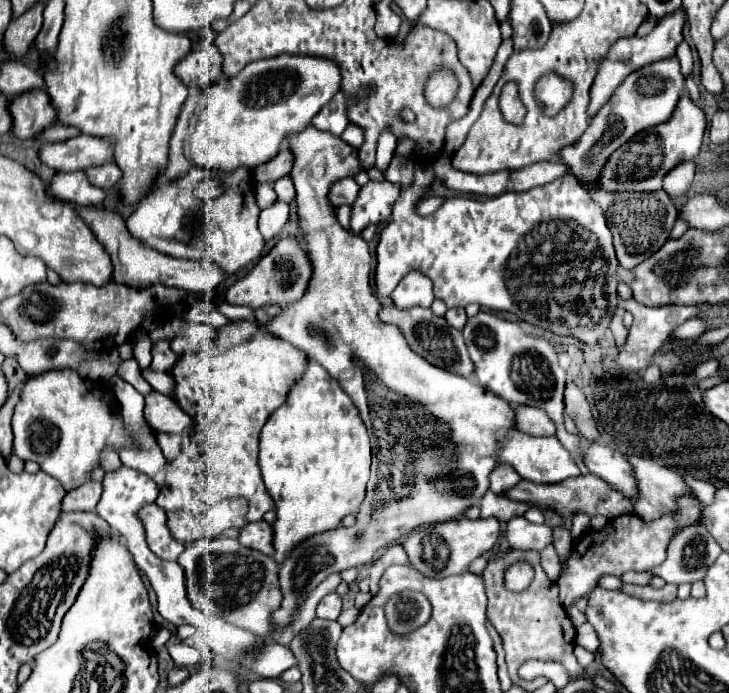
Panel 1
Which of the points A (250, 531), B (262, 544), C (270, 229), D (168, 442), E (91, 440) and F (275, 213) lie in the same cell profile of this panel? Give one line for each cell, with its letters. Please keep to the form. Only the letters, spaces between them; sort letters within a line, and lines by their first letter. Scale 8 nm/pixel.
A B
C F
D
E

